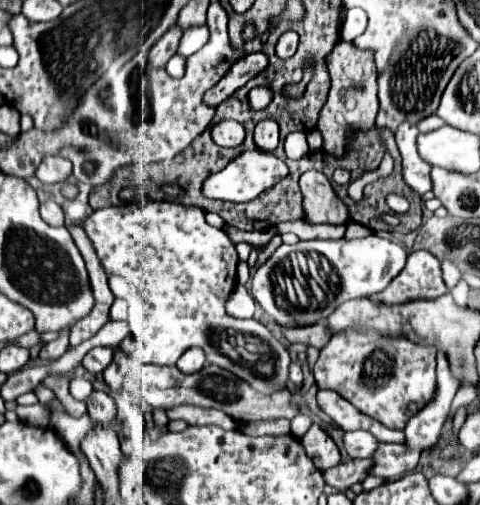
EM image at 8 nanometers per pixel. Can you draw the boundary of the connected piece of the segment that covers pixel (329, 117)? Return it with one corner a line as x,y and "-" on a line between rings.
340,40
334,50
326,58
328,74
332,80
332,88
326,100
326,106
320,110
320,118
316,128
322,132
324,144
322,150
330,156
344,156
346,138
354,130
370,130
374,126
374,118
378,112
378,96
376,96
376,66
374,54
370,50
360,50
350,42

